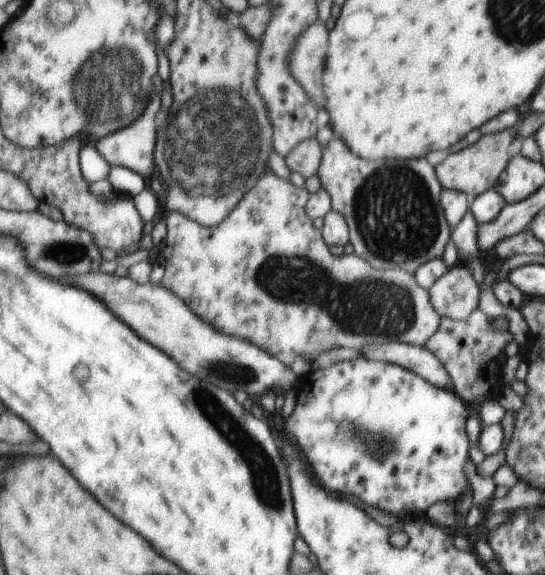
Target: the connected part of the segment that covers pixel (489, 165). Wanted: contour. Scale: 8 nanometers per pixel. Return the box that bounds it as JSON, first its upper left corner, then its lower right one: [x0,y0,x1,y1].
[436,128,518,202]

